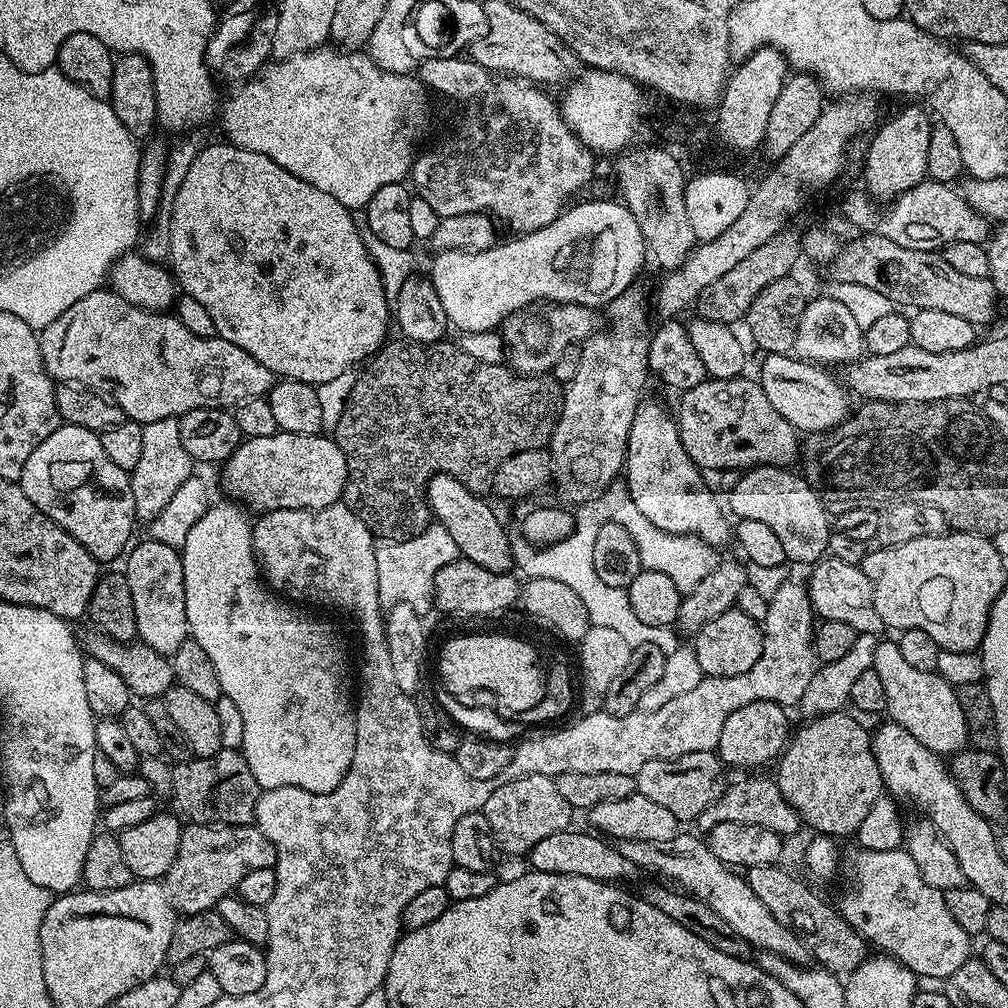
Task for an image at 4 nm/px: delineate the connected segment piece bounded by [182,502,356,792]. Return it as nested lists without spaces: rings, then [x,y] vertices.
[[[235,502],[223,503],[213,503],[208,512],[202,514],[202,518],[198,518],[194,530],[190,530],[189,536],[186,537],[186,546],[182,550],[188,631],[191,639],[196,640],[198,646],[202,646],[202,650],[206,650],[210,662],[214,662],[222,695],[230,698],[230,702],[234,702],[234,706],[238,706],[238,711],[242,714],[243,737],[239,751],[243,752],[246,766],[250,766],[250,774],[254,774],[260,789],[294,786],[307,792],[329,792],[339,786],[346,770],[350,770],[356,741],[354,692],[353,689],[352,692],[348,689],[348,660],[344,657],[344,648],[340,645],[339,638],[322,621],[315,620],[304,612],[292,612],[293,605],[287,599],[281,598],[262,583],[260,569],[256,566],[256,556],[252,553],[253,521],[248,520],[249,513],[241,505]]]

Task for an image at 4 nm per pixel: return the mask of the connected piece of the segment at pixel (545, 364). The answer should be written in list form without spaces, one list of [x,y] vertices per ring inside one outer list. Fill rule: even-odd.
[[[534,303],[510,313],[502,323],[502,344],[512,371],[522,376],[547,373],[566,346],[581,345],[592,335],[592,314],[593,309],[586,305],[560,303]]]

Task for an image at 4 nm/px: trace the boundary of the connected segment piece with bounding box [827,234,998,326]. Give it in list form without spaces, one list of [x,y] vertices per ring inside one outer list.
[[[860,234],[849,244],[841,243],[827,267],[835,283],[868,286],[892,300],[893,305],[912,304],[913,309],[943,310],[945,314],[958,314],[958,318],[966,318],[966,322],[977,326],[983,326],[995,314],[998,305],[991,279],[961,274],[939,251],[906,250],[906,246],[897,246],[875,234]]]

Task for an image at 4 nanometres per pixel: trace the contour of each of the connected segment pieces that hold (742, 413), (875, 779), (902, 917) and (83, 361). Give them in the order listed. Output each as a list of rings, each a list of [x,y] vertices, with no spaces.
[[[743,375],[732,380],[706,378],[679,397],[680,405],[677,406],[676,412],[674,411],[676,429],[686,454],[695,462],[697,468],[747,470],[757,466],[788,466],[791,465],[792,459],[797,459],[802,447],[801,441],[796,441],[798,432],[792,428],[790,422],[782,418],[782,414],[774,410],[762,386],[755,379],[744,379]]]
[[[847,711],[831,712],[825,716],[809,719],[800,729],[795,729],[789,739],[787,748],[780,753],[775,765],[774,779],[778,790],[782,790],[782,798],[794,806],[801,821],[813,828],[813,833],[829,838],[840,836],[855,837],[862,826],[866,814],[870,814],[870,806],[882,798],[885,791],[882,776],[878,770],[878,762],[872,753],[872,738],[869,729],[864,729],[855,715],[847,716]]]
[[[852,846],[848,852],[848,857],[843,857],[842,866],[844,862],[844,893],[840,896],[840,904],[838,903],[838,911],[843,916],[844,921],[853,928],[864,940],[867,941],[873,949],[879,950],[881,953],[893,956],[898,962],[902,962],[917,978],[924,976],[928,980],[940,980],[939,982],[947,981],[950,974],[954,974],[954,970],[958,970],[958,966],[962,966],[970,958],[968,952],[972,948],[973,941],[966,934],[966,930],[962,930],[962,926],[958,926],[958,922],[954,922],[949,912],[946,911],[946,902],[944,901],[944,894],[939,888],[930,886],[926,882],[926,878],[922,878],[918,866],[914,863],[914,858],[910,858],[910,854],[905,852],[903,847],[891,848],[890,850],[870,850],[869,848],[861,848],[859,846]]]
[[[97,290],[86,294],[86,298],[78,298],[78,302],[74,302],[74,306],[70,306],[70,310],[66,310],[58,319],[50,322],[50,326],[43,328],[39,333],[39,338],[44,365],[51,374],[53,381],[71,382],[80,385],[82,388],[91,388],[93,392],[99,392],[100,395],[113,400],[124,411],[125,417],[135,420],[137,424],[146,425],[150,422],[158,422],[158,418],[170,418],[171,416],[179,418],[185,416],[190,410],[198,410],[199,408],[228,410],[240,404],[246,398],[267,397],[274,383],[272,371],[262,362],[258,362],[258,358],[250,358],[250,354],[246,354],[246,350],[242,350],[242,346],[234,346],[234,342],[226,342],[221,336],[217,335],[210,338],[198,338],[198,334],[190,334],[190,330],[186,330],[186,326],[182,326],[182,322],[176,315],[169,314],[167,311],[151,312],[145,308],[139,308],[130,302],[126,302],[126,298],[122,298],[117,292],[111,290]]]

